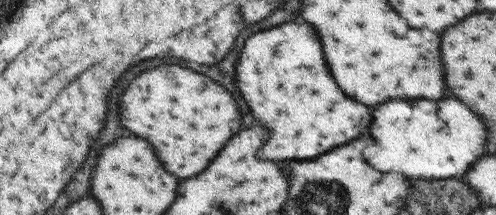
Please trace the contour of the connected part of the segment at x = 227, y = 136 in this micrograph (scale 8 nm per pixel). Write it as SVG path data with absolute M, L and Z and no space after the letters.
M159 66L149 72L143 72L137 76L127 90L123 92L121 98L121 124L129 130L133 130L137 136L149 140L155 150L159 152L159 158L163 160L163 166L179 176L179 178L189 178L195 174L201 174L211 160L223 150L223 146L241 130L241 110L237 100L227 92L225 86L217 84L215 80L193 72L189 68L181 66Z

